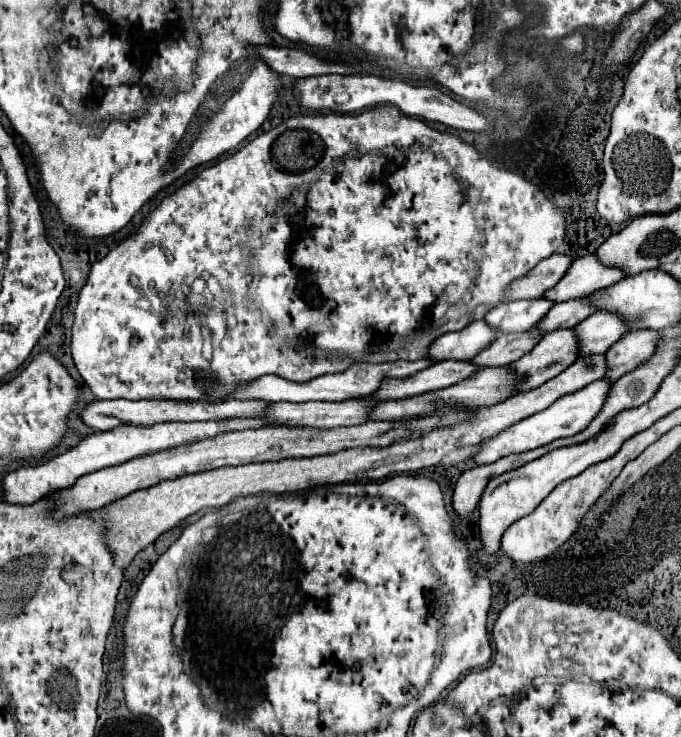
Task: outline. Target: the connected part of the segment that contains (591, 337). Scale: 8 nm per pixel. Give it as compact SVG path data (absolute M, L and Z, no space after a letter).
M599 310L593 316L585 318L579 326L575 326L579 332L579 344L581 344L581 354L579 356L589 356L589 352L599 352L605 354L615 342L619 342L627 332L631 332L629 322L609 310Z

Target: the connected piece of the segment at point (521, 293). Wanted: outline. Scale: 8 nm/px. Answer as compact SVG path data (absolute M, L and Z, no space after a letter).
M553 254L545 260L541 260L527 276L519 278L511 290L509 290L509 300L519 300L519 298L541 298L545 296L547 290L553 288L561 280L561 276L567 274L573 258L569 254Z

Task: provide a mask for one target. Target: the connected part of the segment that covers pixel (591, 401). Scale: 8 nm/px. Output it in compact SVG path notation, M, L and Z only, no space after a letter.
M597 380L593 384L587 384L579 392L573 392L573 394L567 394L567 396L559 398L557 402L553 402L543 412L537 412L537 414L509 426L507 430L503 430L495 438L481 444L479 452L475 454L475 462L477 464L491 464L491 462L497 462L499 458L505 458L505 456L511 456L511 454L521 454L521 452L527 452L527 450L535 450L535 448L545 446L545 444L557 440L557 438L569 438L569 436L575 436L575 434L583 432L591 424L591 420L601 412L603 404L609 396L611 384L613 384L611 380Z

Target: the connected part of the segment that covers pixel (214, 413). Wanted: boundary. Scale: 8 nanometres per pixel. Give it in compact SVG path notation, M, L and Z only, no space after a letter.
M97 400L89 404L85 410L81 410L81 418L87 426L107 432L121 424L133 424L133 426L153 426L161 422L193 422L193 420L225 420L225 418L261 418L265 416L269 408L269 402L265 400L225 400L217 404L191 404L191 402L171 402L171 400L141 400L141 402L129 402L129 400Z

